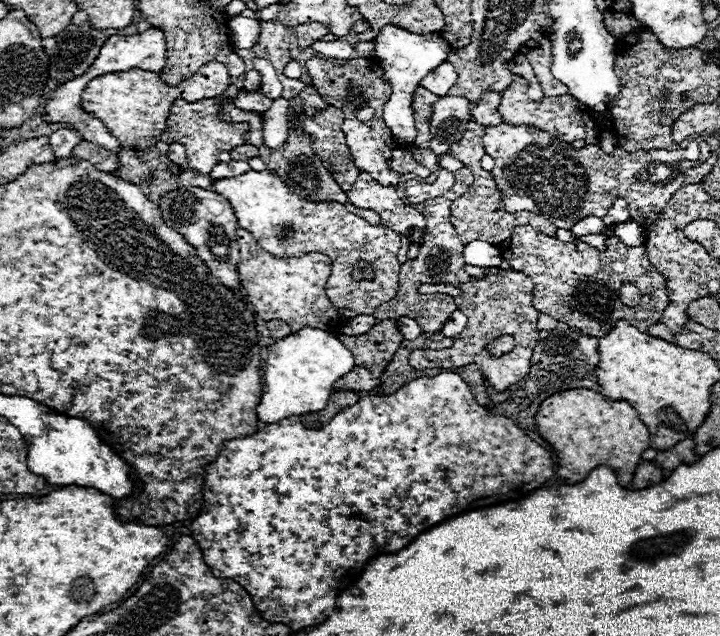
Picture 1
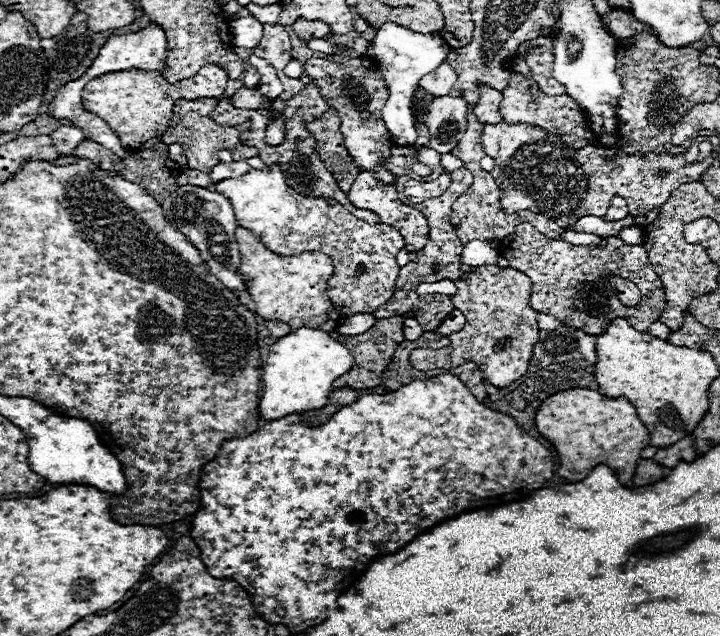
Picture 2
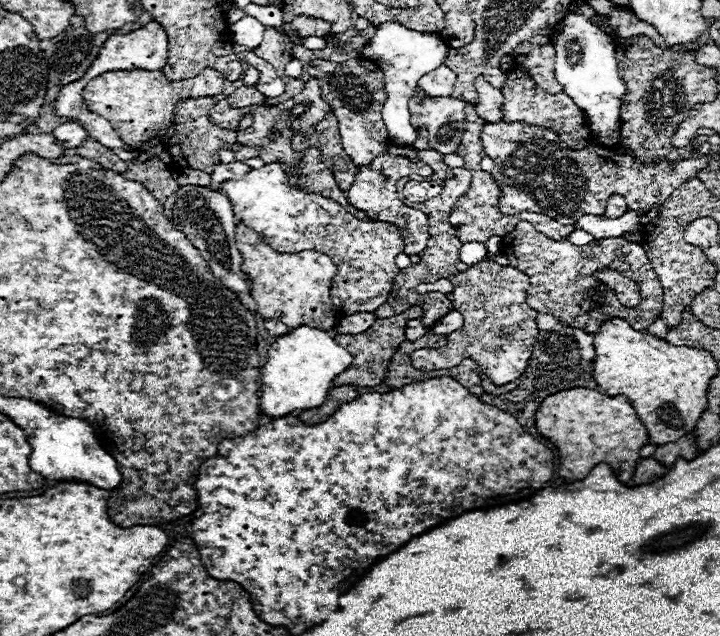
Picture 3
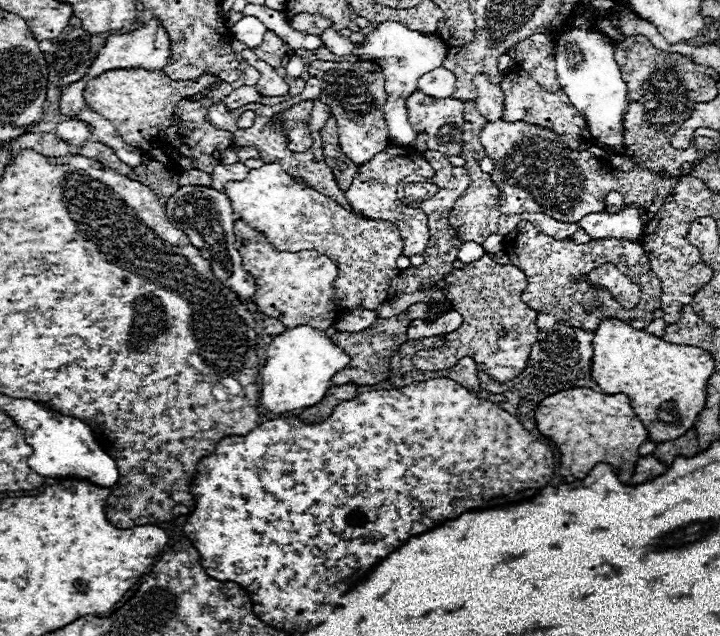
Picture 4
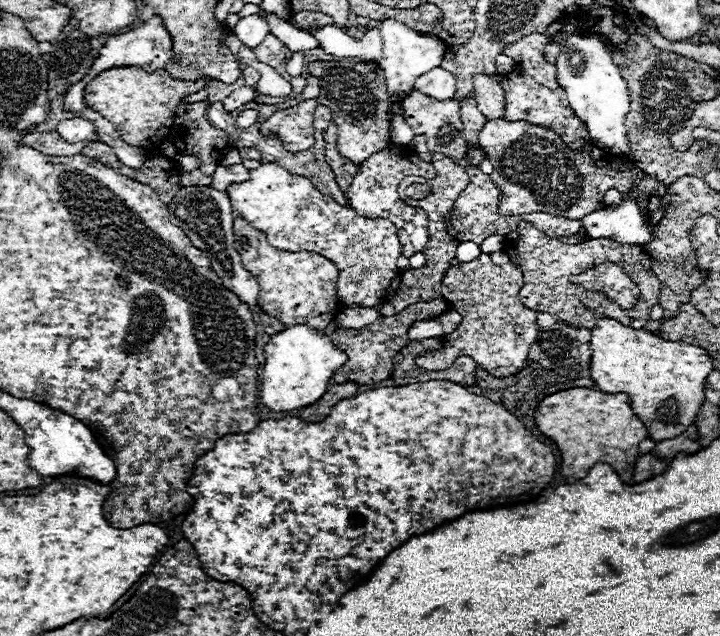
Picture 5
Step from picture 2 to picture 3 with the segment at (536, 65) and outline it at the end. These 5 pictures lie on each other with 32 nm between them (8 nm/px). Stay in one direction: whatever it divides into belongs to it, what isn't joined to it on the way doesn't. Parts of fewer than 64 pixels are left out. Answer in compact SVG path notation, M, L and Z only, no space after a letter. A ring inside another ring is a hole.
M534 36L532 40L522 42L512 58L518 58L530 72L532 80L548 94L560 94L562 86L554 78L554 44L546 36Z

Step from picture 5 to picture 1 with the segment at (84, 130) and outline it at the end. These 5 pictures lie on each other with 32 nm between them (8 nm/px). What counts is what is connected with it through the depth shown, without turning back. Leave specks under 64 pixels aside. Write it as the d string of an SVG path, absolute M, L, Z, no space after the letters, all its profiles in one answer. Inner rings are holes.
M62 128L58 132L54 132L50 136L50 146L52 146L52 152L54 152L54 158L60 160L60 158L70 158L72 150L76 144L80 144L82 140L82 134L78 130L70 130L70 128Z

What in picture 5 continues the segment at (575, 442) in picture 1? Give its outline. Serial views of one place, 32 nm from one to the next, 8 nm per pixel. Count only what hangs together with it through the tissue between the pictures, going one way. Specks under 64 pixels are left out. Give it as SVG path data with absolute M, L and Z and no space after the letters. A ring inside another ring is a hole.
M570 388L546 396L536 410L538 430L552 438L562 454L560 474L584 478L596 462L608 462L622 482L628 482L640 456L638 444L648 430L632 412L626 394L604 394L590 388Z

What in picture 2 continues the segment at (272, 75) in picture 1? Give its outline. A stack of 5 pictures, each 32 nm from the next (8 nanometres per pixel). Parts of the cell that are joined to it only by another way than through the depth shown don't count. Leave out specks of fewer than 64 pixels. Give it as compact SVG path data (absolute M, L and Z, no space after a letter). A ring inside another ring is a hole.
M250 56L250 64L260 72L260 86L258 86L258 90L266 98L276 100L282 94L282 82L278 80L276 70L272 68L272 64L264 62L264 58L258 58L258 56Z

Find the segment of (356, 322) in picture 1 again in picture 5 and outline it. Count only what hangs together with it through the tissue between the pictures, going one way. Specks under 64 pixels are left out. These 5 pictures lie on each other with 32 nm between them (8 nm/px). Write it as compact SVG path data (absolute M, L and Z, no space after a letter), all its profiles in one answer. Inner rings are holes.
M352 306L346 308L344 312L338 314L336 326L338 328L348 328L348 330L358 330L368 324L372 324L380 316L376 308L362 308L362 306Z

